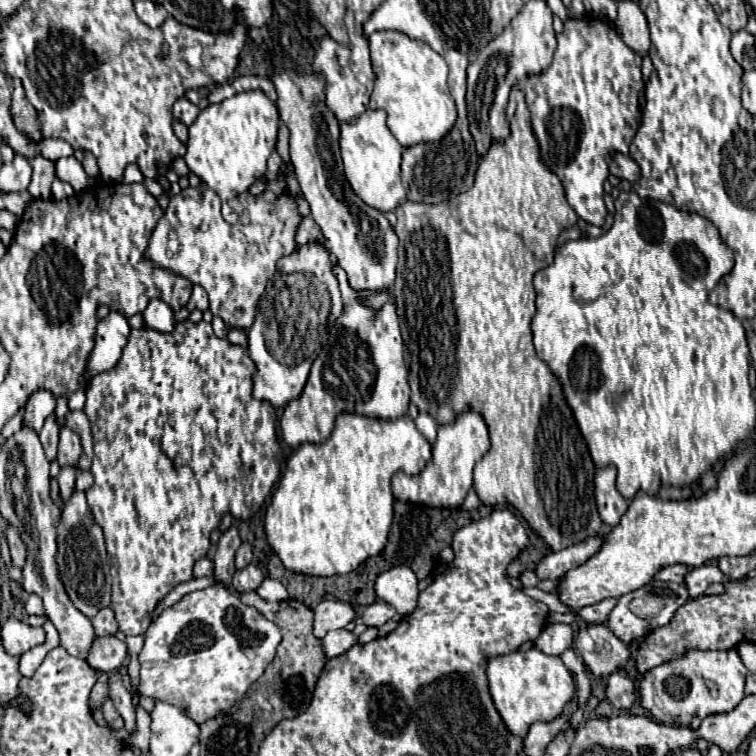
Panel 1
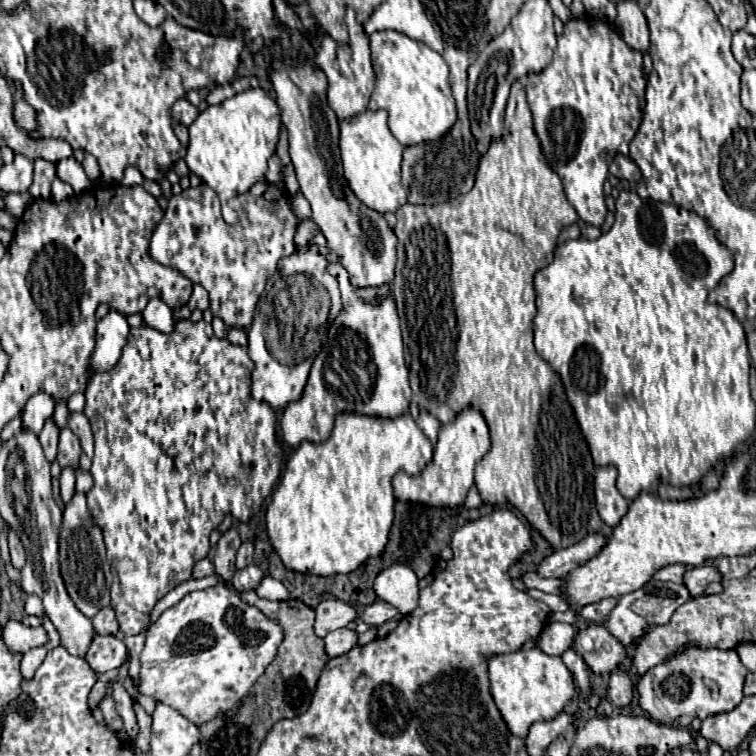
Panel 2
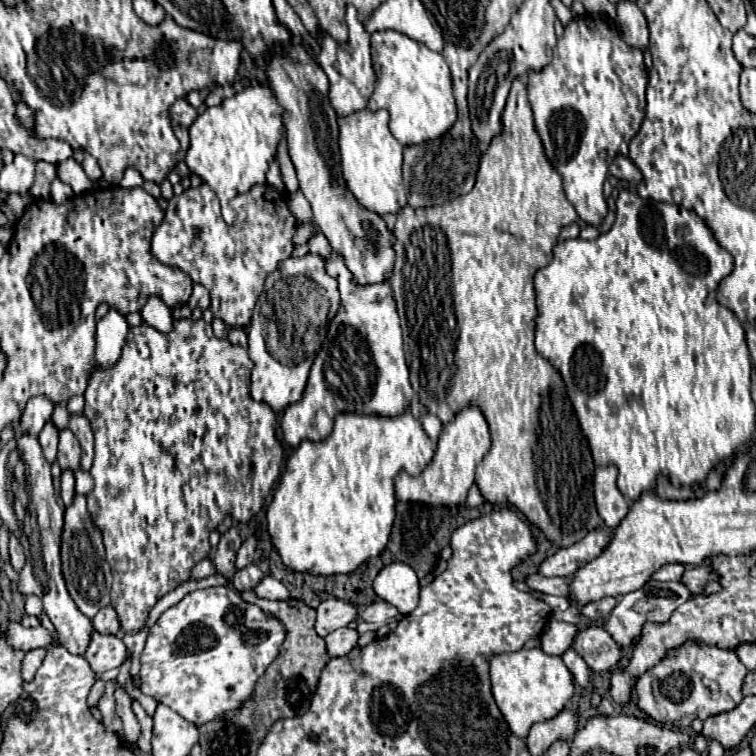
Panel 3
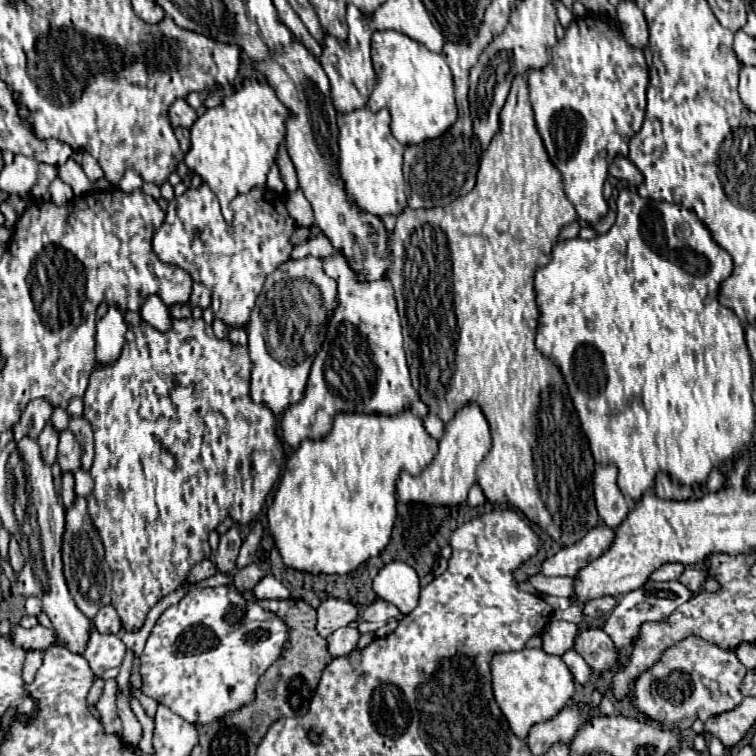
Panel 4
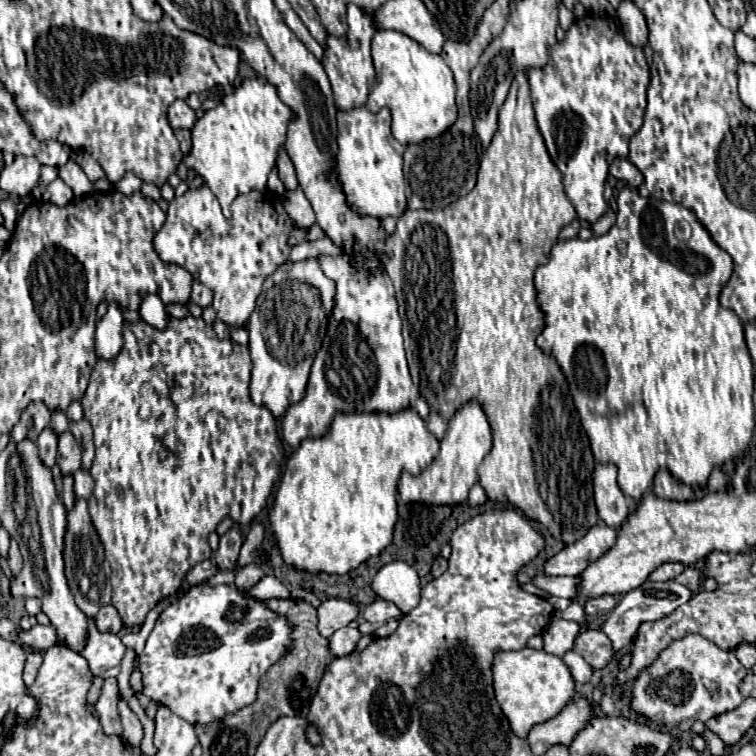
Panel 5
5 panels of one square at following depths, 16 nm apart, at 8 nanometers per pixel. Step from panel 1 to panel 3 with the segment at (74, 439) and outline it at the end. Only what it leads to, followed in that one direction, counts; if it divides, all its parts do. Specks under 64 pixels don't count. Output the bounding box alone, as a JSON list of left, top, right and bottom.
[58,428,82,470]

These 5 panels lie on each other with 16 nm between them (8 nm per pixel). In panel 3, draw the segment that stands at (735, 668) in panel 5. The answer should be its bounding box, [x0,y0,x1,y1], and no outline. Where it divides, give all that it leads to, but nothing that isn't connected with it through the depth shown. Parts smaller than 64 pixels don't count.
[636,638,746,730]

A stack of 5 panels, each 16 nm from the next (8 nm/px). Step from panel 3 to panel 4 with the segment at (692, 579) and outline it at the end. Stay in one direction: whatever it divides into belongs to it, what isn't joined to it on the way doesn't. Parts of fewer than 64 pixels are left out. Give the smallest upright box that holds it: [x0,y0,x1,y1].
[678,568,708,592]

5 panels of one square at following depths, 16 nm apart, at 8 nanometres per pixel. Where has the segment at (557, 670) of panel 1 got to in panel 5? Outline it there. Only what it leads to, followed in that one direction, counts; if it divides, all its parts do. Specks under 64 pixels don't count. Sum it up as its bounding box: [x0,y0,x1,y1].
[492,648,574,738]

